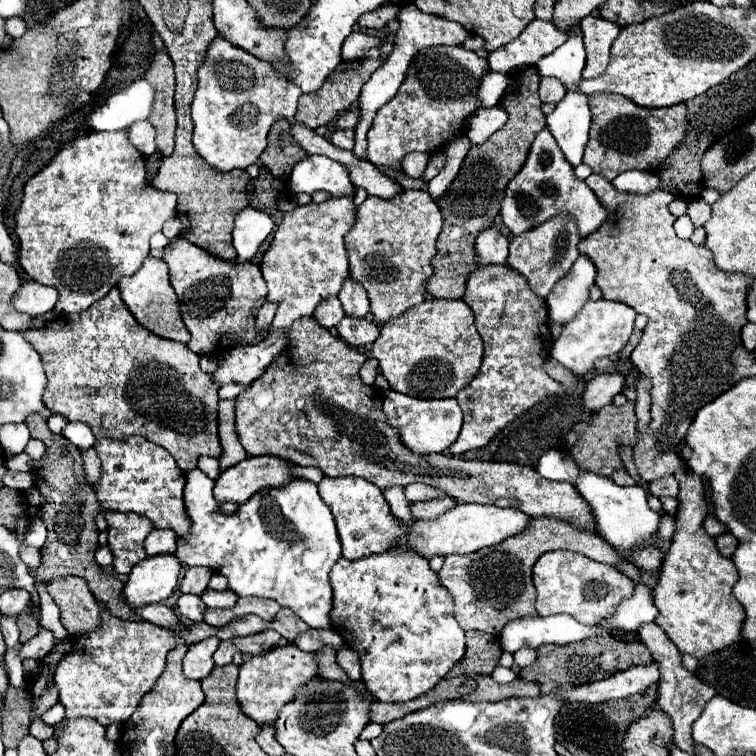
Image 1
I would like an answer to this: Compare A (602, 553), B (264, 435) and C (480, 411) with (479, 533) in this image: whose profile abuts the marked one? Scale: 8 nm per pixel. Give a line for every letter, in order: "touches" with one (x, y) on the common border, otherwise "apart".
A: touches (490, 546)
B: touches (499, 506)
C: apart

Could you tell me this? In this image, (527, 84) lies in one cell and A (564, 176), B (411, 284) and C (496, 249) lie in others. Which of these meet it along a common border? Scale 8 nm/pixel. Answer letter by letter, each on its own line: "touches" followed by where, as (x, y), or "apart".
A: touches (518, 172)
B: touches (435, 247)
C: touches (475, 241)

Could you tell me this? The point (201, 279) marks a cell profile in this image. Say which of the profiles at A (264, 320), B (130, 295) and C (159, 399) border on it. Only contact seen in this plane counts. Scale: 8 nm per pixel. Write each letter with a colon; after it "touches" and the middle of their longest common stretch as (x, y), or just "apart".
A: touches (256, 318)
B: touches (178, 300)
C: touches (192, 350)

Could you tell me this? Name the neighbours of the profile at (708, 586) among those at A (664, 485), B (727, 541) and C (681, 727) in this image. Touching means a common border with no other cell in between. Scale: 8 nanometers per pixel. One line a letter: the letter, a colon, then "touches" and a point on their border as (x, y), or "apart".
A: touches (677, 485)
B: touches (719, 551)
C: touches (668, 637)

